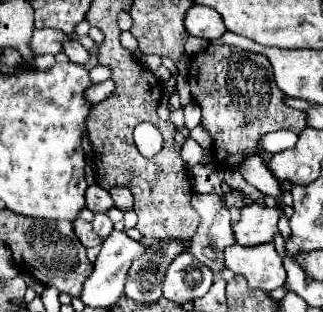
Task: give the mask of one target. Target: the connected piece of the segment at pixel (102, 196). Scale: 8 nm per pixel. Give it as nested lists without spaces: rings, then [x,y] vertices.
[[[93,183],[93,185],[87,187],[85,199],[87,199],[87,207],[93,213],[107,213],[113,207],[113,199],[111,199],[109,191],[105,191],[103,187],[99,187],[97,183]]]

